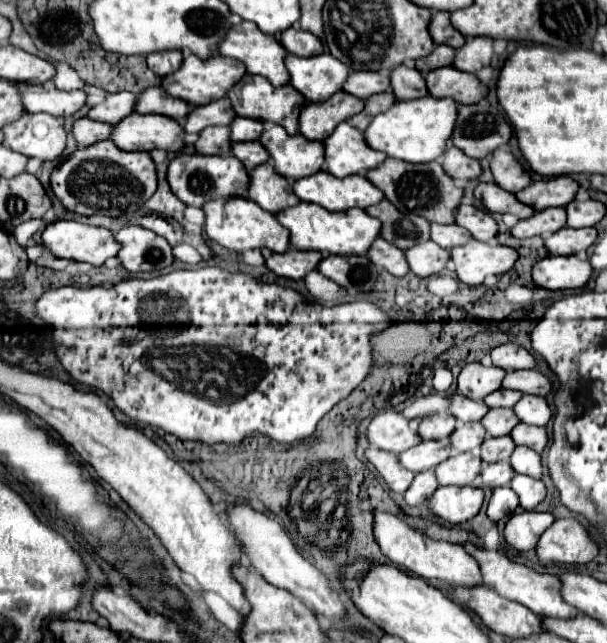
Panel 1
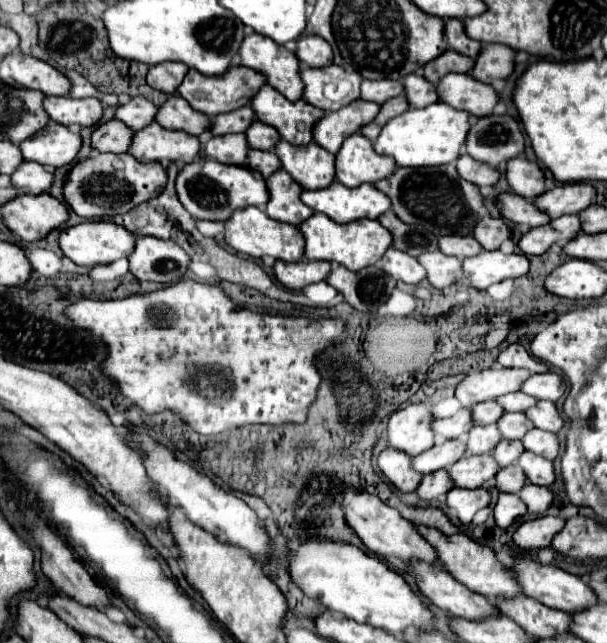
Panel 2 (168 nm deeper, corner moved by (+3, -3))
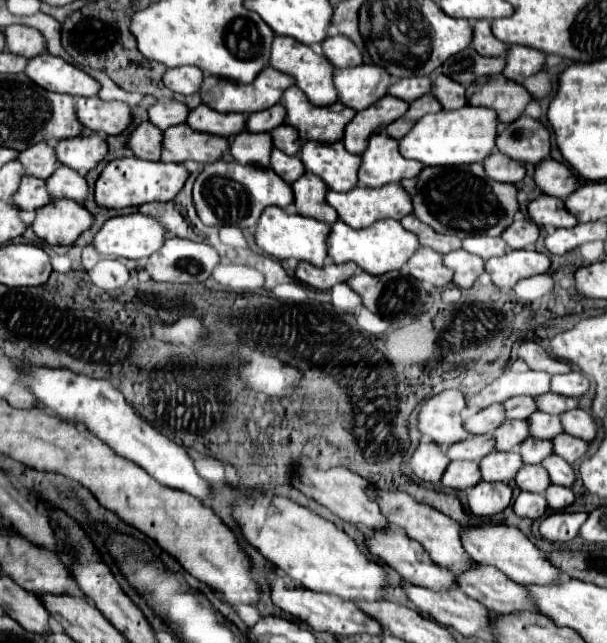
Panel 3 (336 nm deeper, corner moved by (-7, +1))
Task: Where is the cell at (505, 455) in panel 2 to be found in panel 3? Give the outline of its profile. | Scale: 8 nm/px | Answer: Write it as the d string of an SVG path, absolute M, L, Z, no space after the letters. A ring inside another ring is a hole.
M528 436L528 440L524 440L518 448L522 462L524 464L540 464L540 460L544 460L544 456L552 454L552 444L550 440L534 440Z

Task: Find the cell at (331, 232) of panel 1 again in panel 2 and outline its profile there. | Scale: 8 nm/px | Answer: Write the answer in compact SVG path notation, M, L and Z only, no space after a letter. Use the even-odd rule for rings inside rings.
M314 214L310 220L302 222L300 230L306 238L304 258L338 262L352 272L358 272L362 268L368 268L370 264L376 264L392 246L390 230L386 230L378 220L356 220L350 224L338 224L330 220L326 214Z

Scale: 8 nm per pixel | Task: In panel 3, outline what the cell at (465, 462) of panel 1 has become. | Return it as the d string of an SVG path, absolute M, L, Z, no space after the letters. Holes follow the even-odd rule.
M490 452L480 460L480 474L486 482L512 482L512 476L522 466L518 452Z

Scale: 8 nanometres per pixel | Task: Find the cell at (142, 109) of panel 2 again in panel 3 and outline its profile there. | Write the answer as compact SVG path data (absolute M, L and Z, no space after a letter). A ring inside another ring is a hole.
M168 100L168 102L156 102L154 106L148 108L148 120L158 126L160 130L170 128L172 124L186 122L190 108L184 102L178 100Z

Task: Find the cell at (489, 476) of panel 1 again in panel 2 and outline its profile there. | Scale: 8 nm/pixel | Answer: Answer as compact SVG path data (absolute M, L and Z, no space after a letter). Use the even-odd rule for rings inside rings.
M518 464L500 468L500 472L496 474L496 488L500 492L520 492L520 488L526 486L526 474L522 472L522 468L518 468Z

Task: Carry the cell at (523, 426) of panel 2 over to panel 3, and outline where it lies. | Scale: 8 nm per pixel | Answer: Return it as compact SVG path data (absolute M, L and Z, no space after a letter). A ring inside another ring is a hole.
M534 412L528 418L528 430L530 430L530 436L534 436L534 438L550 440L550 436L556 436L562 432L560 418L546 414L546 412Z

